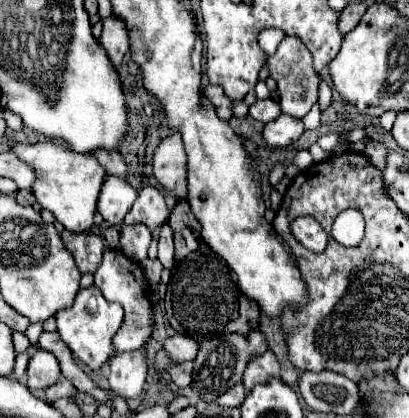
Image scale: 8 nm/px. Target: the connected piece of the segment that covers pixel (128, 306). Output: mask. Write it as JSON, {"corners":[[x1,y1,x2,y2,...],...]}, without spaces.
{"corners":[[105,251,105,265,101,265,95,273,95,283,99,285,101,293,105,295,107,301,115,301,121,303,125,309,127,319,123,321,121,329,117,331,117,335,113,337,113,349,115,355,123,353,123,351,137,351,149,337,151,337,151,305,149,305,149,285,145,281,145,275,141,273,141,267,137,261,123,257,117,251]]}

